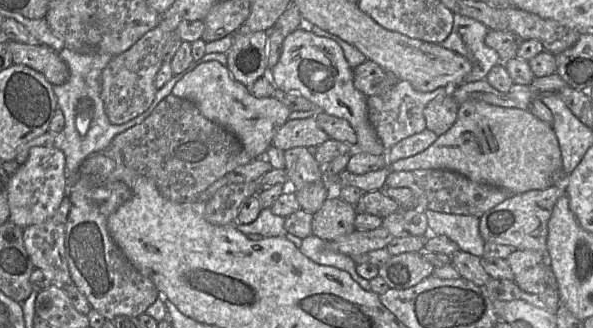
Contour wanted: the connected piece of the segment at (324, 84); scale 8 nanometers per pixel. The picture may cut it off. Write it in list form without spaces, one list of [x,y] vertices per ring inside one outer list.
[[[301,27],[289,33],[279,61],[271,70],[270,80],[283,91],[297,93],[320,107],[325,113],[347,120],[357,135],[357,149],[372,155],[386,150],[368,119],[366,96],[353,84],[353,71],[342,48],[333,40],[319,37]]]

